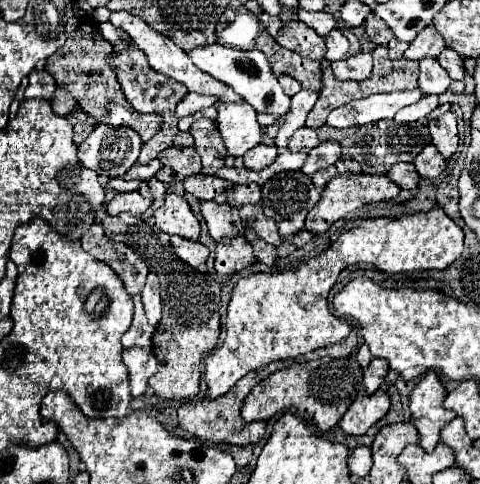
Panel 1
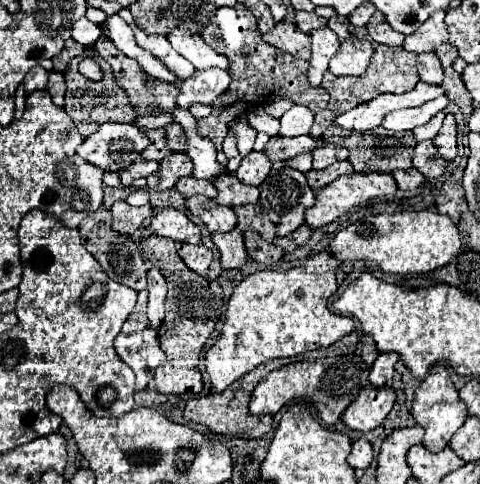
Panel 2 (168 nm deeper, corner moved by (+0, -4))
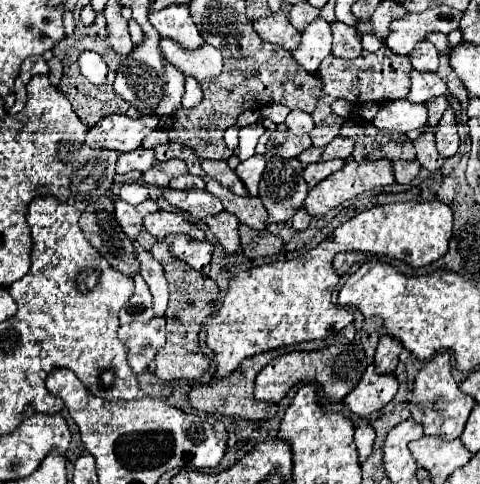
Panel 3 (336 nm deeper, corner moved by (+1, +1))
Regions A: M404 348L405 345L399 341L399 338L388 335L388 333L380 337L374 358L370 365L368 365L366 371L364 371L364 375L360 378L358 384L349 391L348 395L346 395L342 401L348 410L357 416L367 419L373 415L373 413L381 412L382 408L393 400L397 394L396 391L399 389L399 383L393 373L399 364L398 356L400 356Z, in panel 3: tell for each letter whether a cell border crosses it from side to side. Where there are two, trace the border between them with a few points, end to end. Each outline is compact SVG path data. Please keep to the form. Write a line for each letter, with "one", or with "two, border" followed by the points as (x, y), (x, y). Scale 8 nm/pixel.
A: two, border (371, 362), (379, 373), (392, 373)

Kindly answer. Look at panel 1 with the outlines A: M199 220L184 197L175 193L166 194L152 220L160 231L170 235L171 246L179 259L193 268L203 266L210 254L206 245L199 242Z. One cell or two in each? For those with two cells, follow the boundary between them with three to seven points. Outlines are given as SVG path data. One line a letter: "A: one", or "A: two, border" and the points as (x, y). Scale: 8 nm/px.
A: two, border (170, 236), (174, 234), (190, 240), (198, 240)

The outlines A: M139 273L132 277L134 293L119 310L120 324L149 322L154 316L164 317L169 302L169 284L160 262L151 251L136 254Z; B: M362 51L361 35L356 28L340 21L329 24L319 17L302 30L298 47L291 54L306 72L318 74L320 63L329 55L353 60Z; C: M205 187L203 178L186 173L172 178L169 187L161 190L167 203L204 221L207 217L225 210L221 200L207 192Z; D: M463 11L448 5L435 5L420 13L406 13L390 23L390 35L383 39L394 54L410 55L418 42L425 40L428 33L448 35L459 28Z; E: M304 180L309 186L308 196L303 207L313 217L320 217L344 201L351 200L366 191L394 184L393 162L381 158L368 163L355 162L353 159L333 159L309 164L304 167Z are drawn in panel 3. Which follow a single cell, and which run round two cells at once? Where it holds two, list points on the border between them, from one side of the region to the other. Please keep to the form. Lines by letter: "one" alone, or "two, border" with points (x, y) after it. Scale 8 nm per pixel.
A: two, border (140, 273), (151, 293), (152, 309), (155, 315)
B: two, border (330, 24), (329, 28), (332, 37), (331, 54)
C: two, border (169, 187), (173, 189), (204, 189)
D: one
E: two, border (345, 160), (339, 169), (333, 171), (309, 189)

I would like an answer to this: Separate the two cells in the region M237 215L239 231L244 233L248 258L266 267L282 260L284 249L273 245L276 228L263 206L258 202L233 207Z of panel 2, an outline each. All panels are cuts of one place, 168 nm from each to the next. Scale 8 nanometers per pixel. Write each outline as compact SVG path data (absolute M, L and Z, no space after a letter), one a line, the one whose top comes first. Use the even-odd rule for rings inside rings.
M255 202L233 207L233 210L237 215L239 231L244 234L246 231L255 231L267 243L273 243L273 239L276 238L276 228L261 204Z
M255 231L245 232L244 244L248 258L266 267L275 265L279 260L282 260L284 255L284 249L282 249L282 247L267 243L267 241L255 233Z

